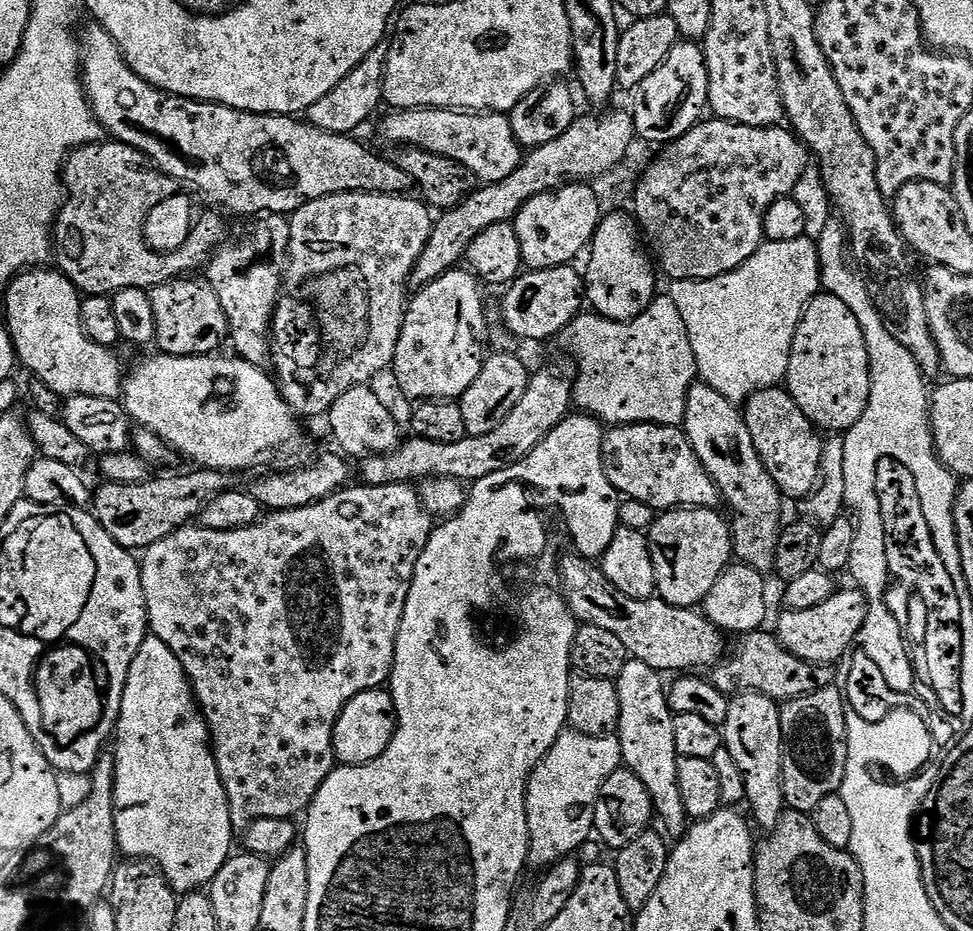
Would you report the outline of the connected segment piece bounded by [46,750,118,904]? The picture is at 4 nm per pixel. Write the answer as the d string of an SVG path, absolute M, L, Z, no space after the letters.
M105 750L101 752L90 775L92 777L92 789L90 795L86 798L86 802L61 811L59 818L54 822L54 826L50 826L50 830L46 830L48 844L56 844L56 848L60 848L60 852L64 852L64 856L68 856L68 864L72 864L72 896L76 896L76 900L84 900L84 904L88 904L88 900L92 900L98 891L105 893L109 891L112 870L118 863L116 831L114 830L114 794L112 793L116 781L115 751Z

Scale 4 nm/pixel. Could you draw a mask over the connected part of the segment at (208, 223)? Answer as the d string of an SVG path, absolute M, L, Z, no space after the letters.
M111 138L105 139L103 142L95 144L83 144L80 148L73 148L68 153L68 159L64 162L64 171L62 173L62 184L66 189L66 195L63 197L60 205L59 213L56 217L54 225L54 248L58 253L58 260L60 256L60 264L58 264L59 271L64 274L66 278L73 283L77 291L84 296L111 296L113 292L118 290L126 290L127 288L143 288L151 290L157 288L160 284L165 284L171 280L179 280L187 277L195 268L203 269L208 261L212 258L212 253L225 243L226 235L224 236L224 220L223 215L220 216L204 216L195 221L192 226L192 233L186 238L186 242L180 247L179 252L156 252L146 241L144 241L144 223L150 214L150 210L154 210L154 206L158 206L158 202L162 202L166 198L177 195L178 185L176 181L172 180L166 173L160 171L159 168L153 164L152 159L146 154L142 154L138 150L134 150L134 146L126 146Z

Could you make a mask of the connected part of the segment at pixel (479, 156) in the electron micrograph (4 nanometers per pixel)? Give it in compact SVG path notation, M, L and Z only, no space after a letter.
M405 108L392 110L384 120L384 136L392 146L430 150L454 158L480 184L502 182L518 170L522 149L514 138L512 121L499 112L473 112L451 108Z

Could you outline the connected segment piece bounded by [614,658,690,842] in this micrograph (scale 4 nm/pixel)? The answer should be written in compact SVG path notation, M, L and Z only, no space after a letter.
M628 659L622 674L614 681L618 690L620 727L618 735L622 746L622 764L646 786L652 799L652 810L664 819L663 831L669 841L681 840L690 827L686 806L682 806L682 793L678 790L678 762L674 746L674 713L668 705L666 680L646 662Z

